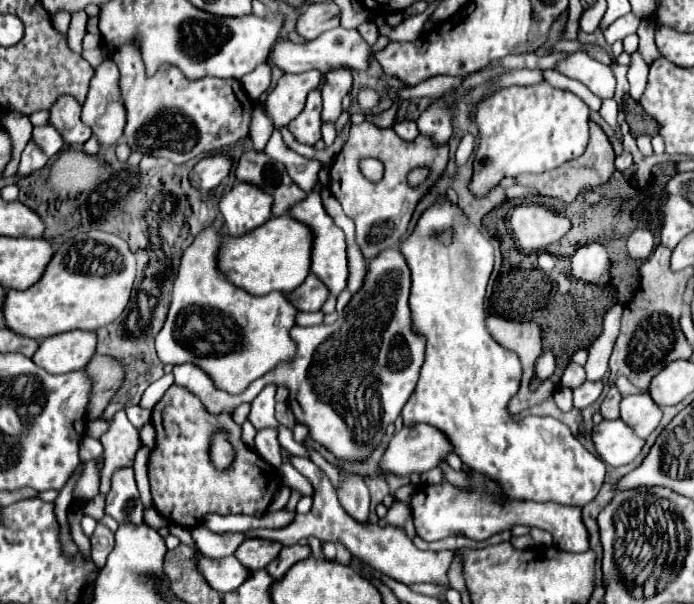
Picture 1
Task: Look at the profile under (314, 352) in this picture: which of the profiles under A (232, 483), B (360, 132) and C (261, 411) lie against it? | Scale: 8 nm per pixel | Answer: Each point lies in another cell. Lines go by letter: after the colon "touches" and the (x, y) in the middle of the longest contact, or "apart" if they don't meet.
A: touches (200, 400)
B: touches (383, 251)
C: touches (264, 387)

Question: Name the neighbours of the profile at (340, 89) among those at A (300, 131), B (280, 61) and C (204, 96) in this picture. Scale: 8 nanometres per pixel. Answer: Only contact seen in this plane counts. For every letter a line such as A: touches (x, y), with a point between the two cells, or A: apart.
A: touches (321, 105)
B: touches (337, 66)
C: apart

